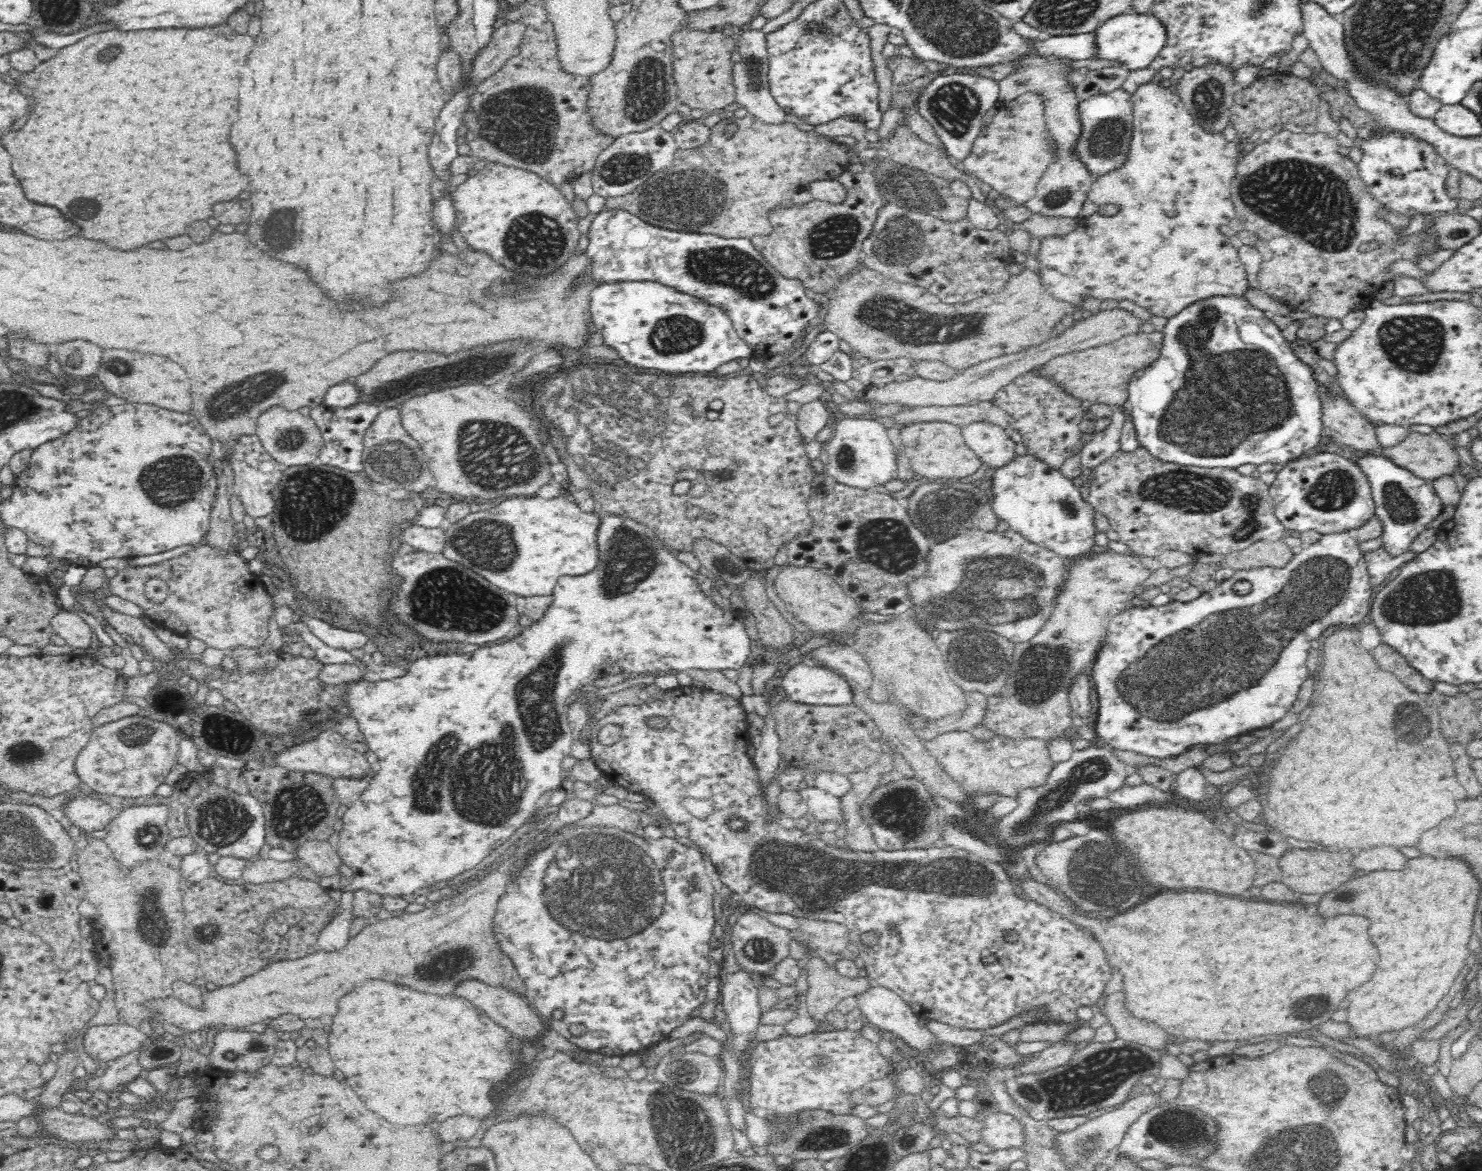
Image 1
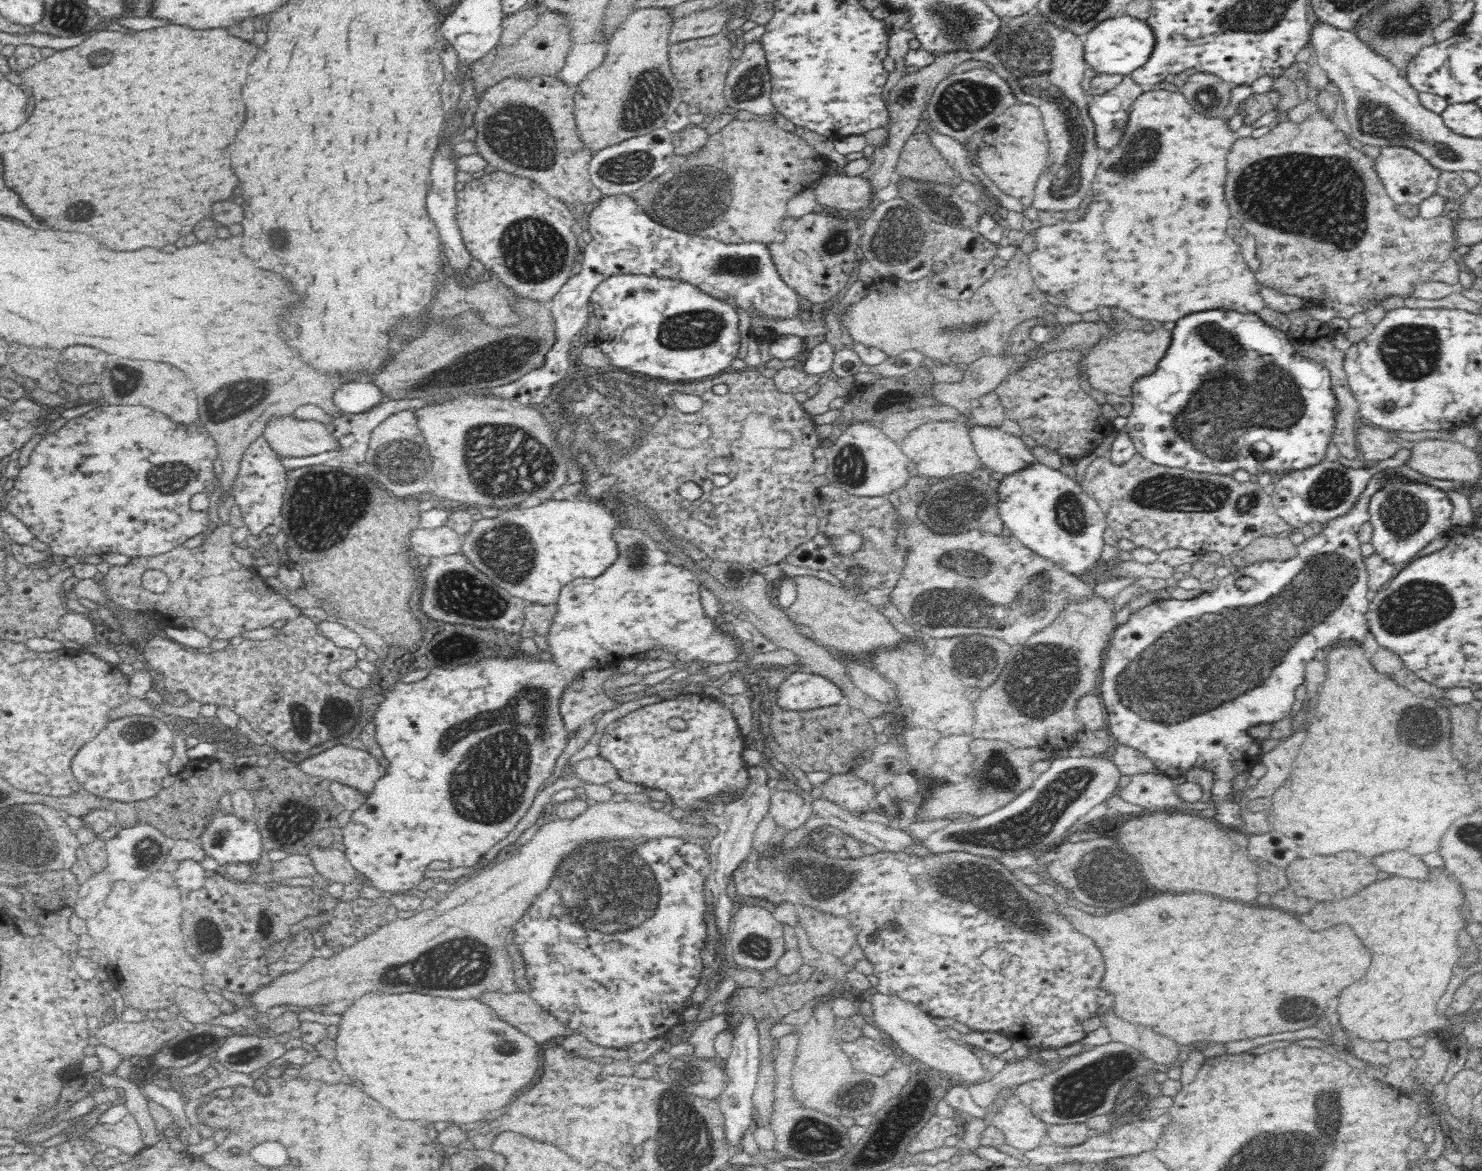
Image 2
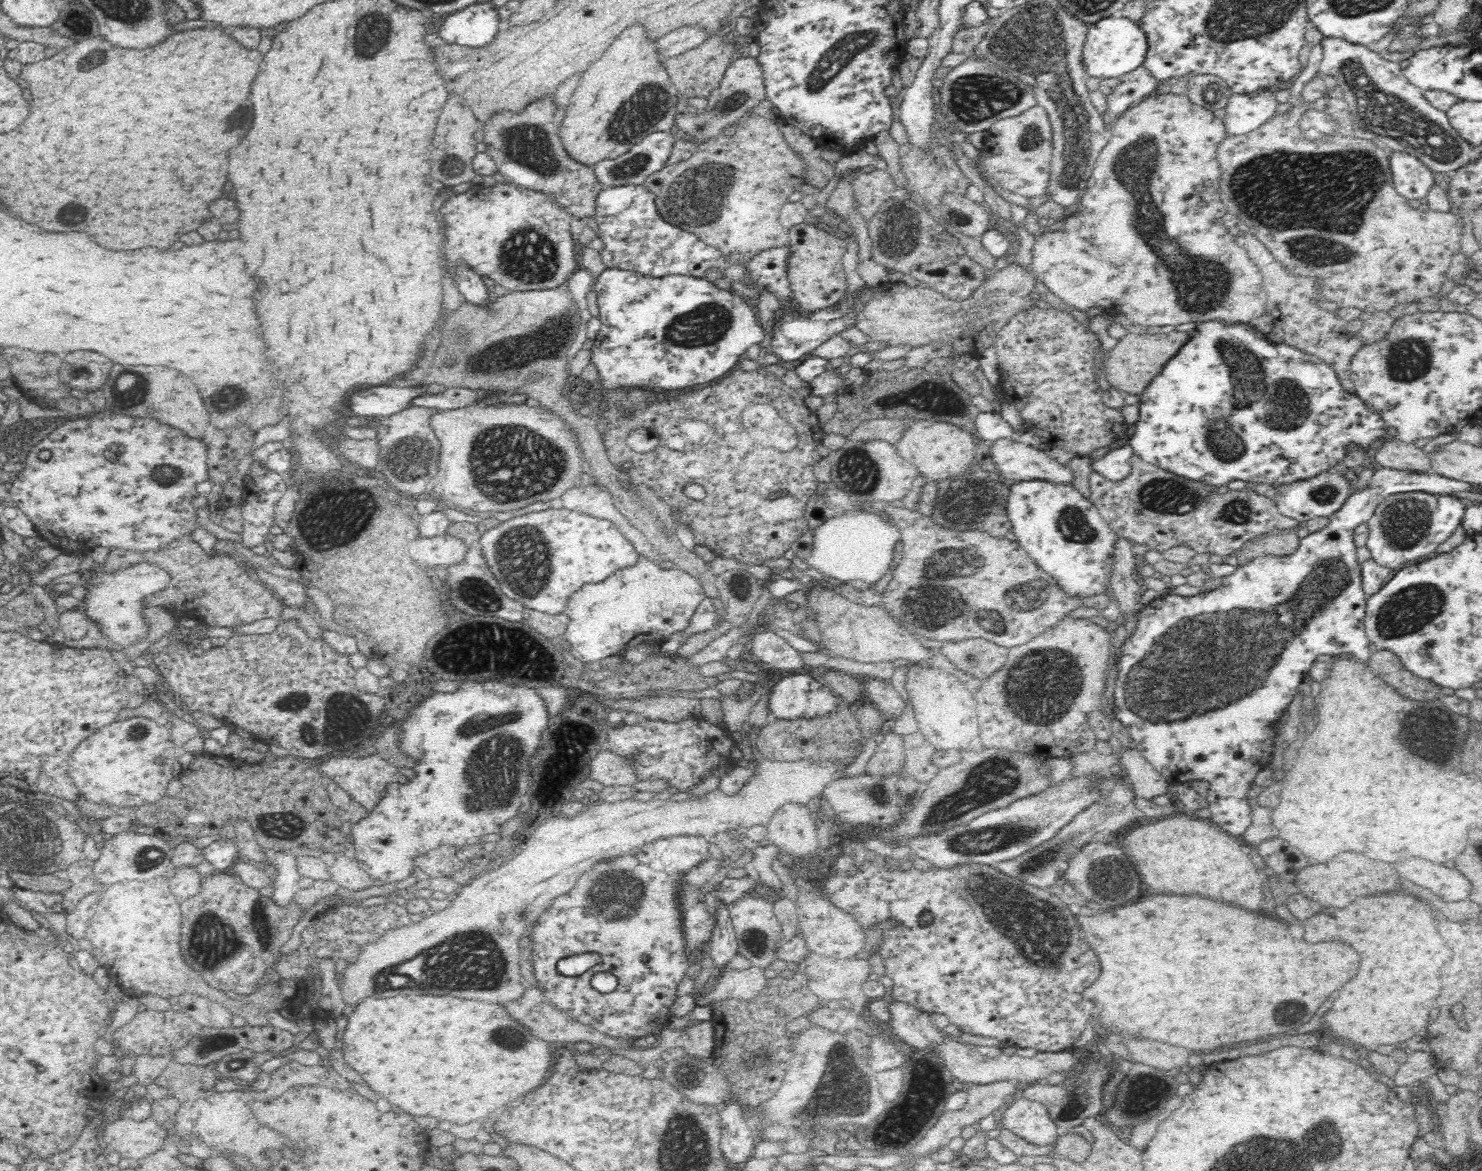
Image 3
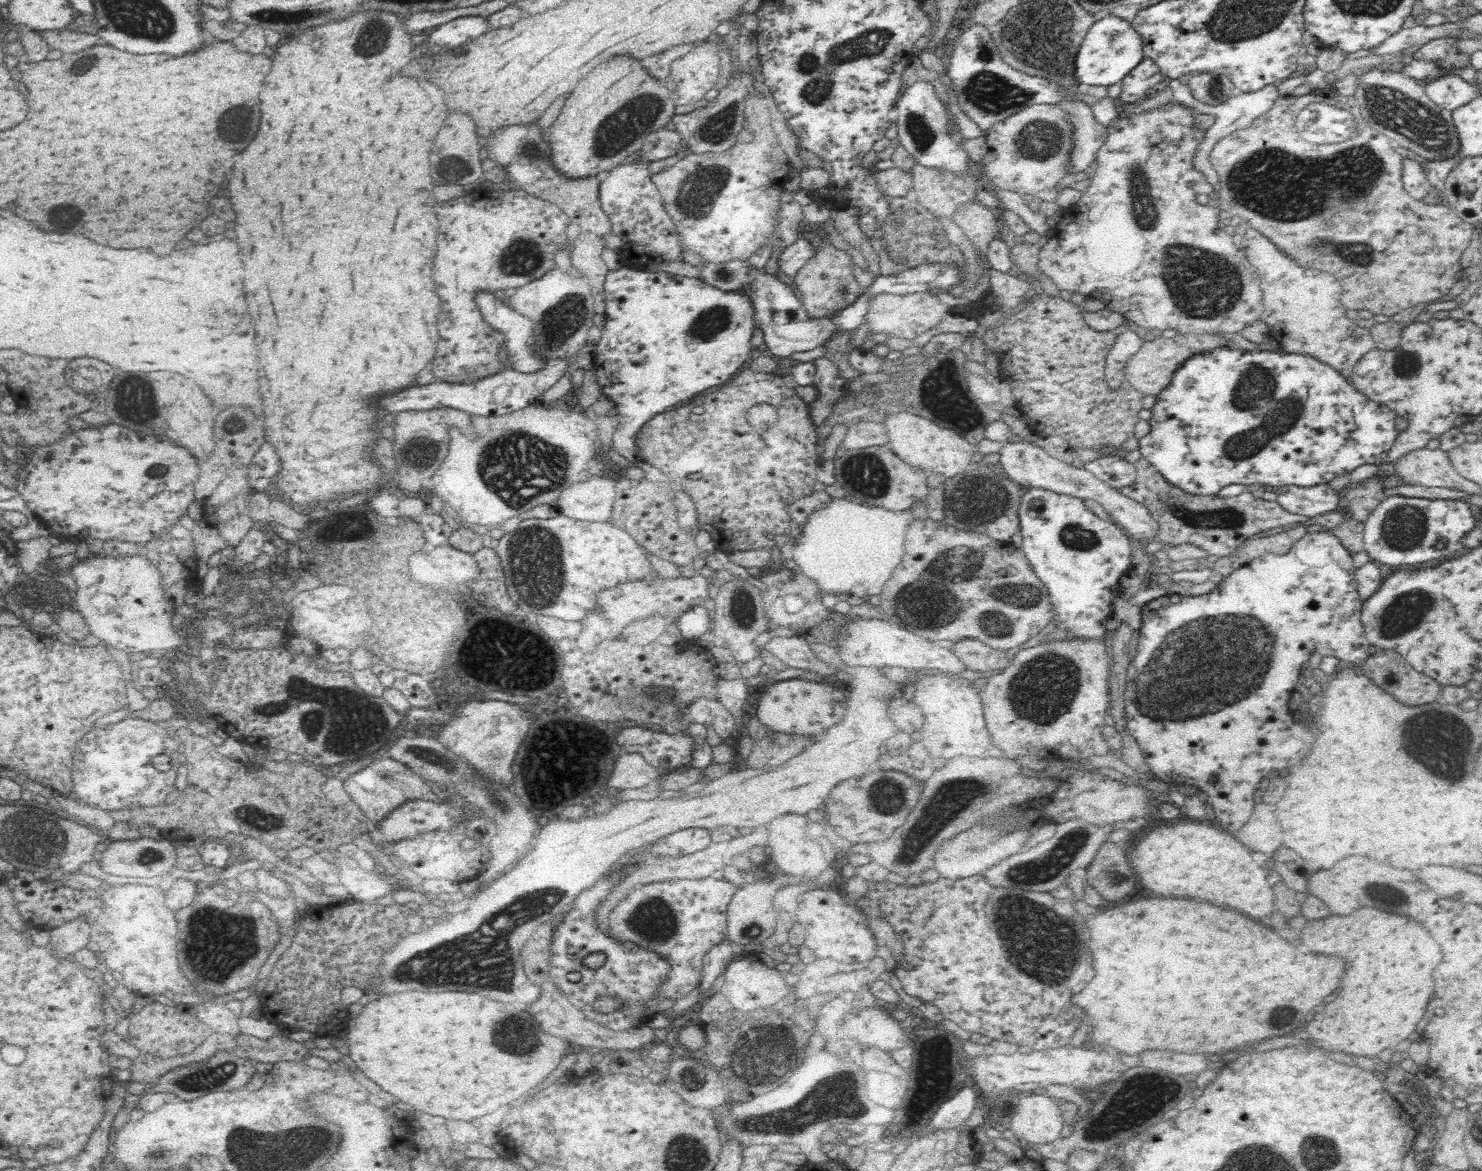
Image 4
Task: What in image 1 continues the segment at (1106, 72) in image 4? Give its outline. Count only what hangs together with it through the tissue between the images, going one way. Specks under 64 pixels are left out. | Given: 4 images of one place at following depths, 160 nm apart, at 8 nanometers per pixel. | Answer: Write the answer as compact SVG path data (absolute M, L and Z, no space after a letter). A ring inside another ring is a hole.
M1132 11L1113 16L1105 20L1095 31L1095 58L1096 60L1106 60L1122 62L1123 67L1129 71L1137 71L1146 68L1164 47L1166 42L1166 30L1162 23L1151 13L1134 13Z

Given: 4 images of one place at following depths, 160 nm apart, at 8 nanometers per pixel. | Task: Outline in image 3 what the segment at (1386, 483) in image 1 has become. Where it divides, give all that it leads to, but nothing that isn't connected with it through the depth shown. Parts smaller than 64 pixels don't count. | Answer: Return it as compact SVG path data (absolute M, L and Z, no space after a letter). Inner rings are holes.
M1426 492L1393 494L1379 504L1367 521L1368 536L1365 546L1370 550L1374 562L1393 571L1414 565L1416 562L1430 560L1431 557L1438 556L1438 548L1442 548L1442 544L1446 544L1446 540L1454 532L1458 532L1458 528L1462 528L1466 510L1464 501L1461 502L1455 495L1432 495Z

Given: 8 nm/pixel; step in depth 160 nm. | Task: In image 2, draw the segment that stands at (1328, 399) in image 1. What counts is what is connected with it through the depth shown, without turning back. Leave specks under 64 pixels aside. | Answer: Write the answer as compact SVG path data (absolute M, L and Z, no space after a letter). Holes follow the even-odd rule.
M1358 420L1356 428L1357 442L1363 458L1366 460L1376 460L1380 463L1382 460L1398 456L1402 450L1402 446L1396 440L1392 440L1390 434L1378 426L1367 422L1360 423Z

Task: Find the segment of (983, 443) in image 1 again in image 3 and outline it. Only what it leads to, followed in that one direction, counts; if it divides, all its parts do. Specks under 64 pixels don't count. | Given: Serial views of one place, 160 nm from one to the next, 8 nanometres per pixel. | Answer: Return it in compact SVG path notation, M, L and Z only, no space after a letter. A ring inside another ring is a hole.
M1010 438L988 444L996 472L1002 472L1008 480L1043 480L1052 484L1074 486L1074 470L1034 446L1013 442Z

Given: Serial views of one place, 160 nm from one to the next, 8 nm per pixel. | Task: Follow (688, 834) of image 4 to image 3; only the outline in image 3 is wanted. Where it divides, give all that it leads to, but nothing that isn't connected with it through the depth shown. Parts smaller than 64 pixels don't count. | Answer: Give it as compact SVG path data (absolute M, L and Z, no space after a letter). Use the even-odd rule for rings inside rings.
M674 835L671 837L662 838L651 842L651 844L645 845L636 855L626 856L618 858L618 860L611 861L610 863L600 864L594 870L589 872L589 880L586 880L586 874L576 882L576 887L582 884L582 888L590 888L590 892L594 892L594 896L582 896L582 888L578 888L578 892L574 892L574 896L566 896L566 900L558 898L558 904L554 904L554 908L550 908L543 918L537 923L536 934L534 934L533 940L533 952L534 957L534 973L536 973L536 979L543 994L551 1001L553 1005L562 1009L564 1012L570 1014L572 1018L580 1021L581 1023L590 1025L596 1030L604 1033L608 1036L611 1043L626 1044L629 1041L634 1040L642 1036L650 1034L658 1034L666 1026L670 1026L674 1023L673 1018L670 1018L669 1008L674 1004L677 996L677 983L684 979L685 970L687 969L687 954L683 948L683 936L682 927L679 924L679 914L677 910L677 898L676 892L678 892L679 884L683 875L693 867L698 866L702 862L708 859L709 856L709 836L703 835ZM574 952L600 952L602 954L602 964L594 966L590 970L590 974L582 974L582 976L564 976L560 974L557 969L557 962L564 957L574 956ZM596 972L614 972L614 976L618 978L618 988L614 992L608 992L608 994L602 994L598 990L594 990L590 986L590 980Z

